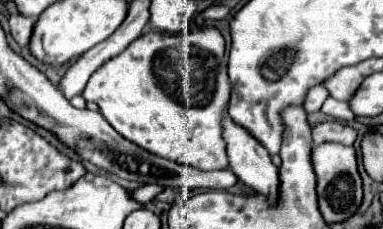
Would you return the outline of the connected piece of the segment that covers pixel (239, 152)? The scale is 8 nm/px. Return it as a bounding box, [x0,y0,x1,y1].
[223,117,279,199]

